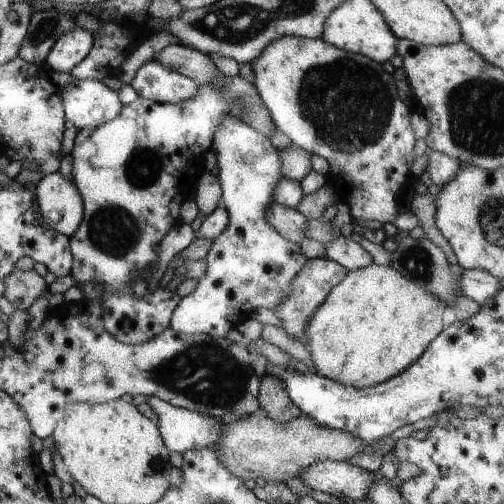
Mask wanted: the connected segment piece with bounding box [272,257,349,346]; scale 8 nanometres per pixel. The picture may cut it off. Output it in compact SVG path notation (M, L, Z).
M316 257L312 260L307 260L303 269L300 269L300 272L292 278L289 293L272 310L278 317L278 320L282 322L282 326L277 327L286 336L296 338L296 340L301 341L306 346L303 337L312 315L324 304L332 287L339 283L348 271L345 266L326 257Z

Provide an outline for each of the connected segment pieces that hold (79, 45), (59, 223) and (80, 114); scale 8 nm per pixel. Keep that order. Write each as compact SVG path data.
M76 26L56 39L45 62L50 64L51 70L70 72L73 66L86 58L92 48L93 40L93 33Z
M60 171L35 184L39 214L58 234L71 239L83 221L83 200L75 182Z
M72 78L70 80L64 88L59 89L59 92L68 124L76 126L78 131L98 128L108 121L114 120L116 115L121 113L125 104L120 101L118 93L104 85L102 81L75 80Z

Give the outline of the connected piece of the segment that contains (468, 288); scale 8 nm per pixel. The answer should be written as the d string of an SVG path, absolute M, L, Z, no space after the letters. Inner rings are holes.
M461 267L462 292L479 302L482 306L488 299L496 296L503 284L488 271L480 269L464 269Z

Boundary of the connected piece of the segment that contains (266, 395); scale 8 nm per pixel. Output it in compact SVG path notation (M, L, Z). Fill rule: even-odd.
M266 373L260 380L258 398L261 413L280 422L298 418L303 414L290 398L280 379Z

